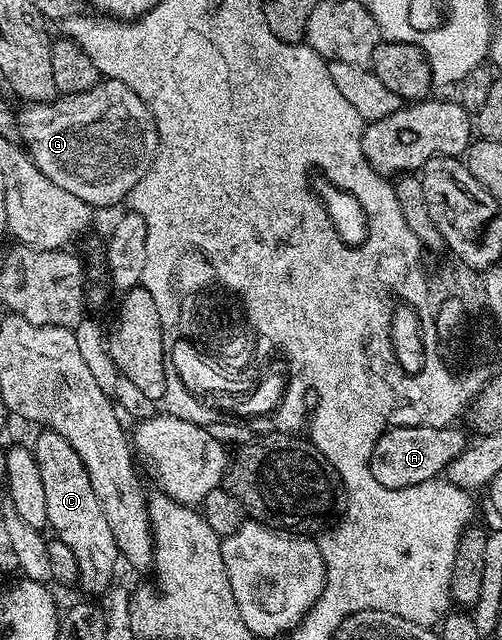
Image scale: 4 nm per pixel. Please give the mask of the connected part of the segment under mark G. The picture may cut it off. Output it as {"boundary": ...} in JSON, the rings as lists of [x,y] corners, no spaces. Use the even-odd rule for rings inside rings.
{"boundary":[[[101,78],[94,89],[86,89],[86,93],[60,95],[51,103],[29,103],[18,111],[20,138],[28,156],[38,165],[54,185],[66,189],[66,193],[74,193],[74,197],[82,197],[93,209],[112,207],[115,203],[123,204],[128,194],[142,181],[142,177],[150,169],[160,144],[156,122],[148,104],[134,93],[122,81]]]}

